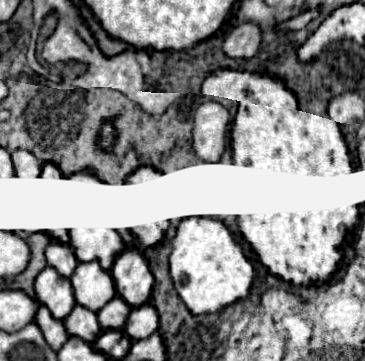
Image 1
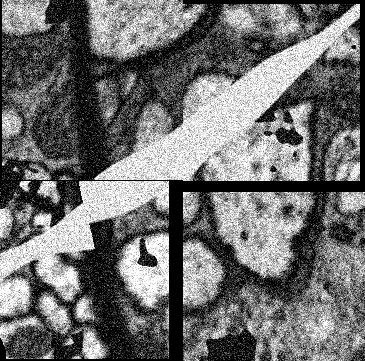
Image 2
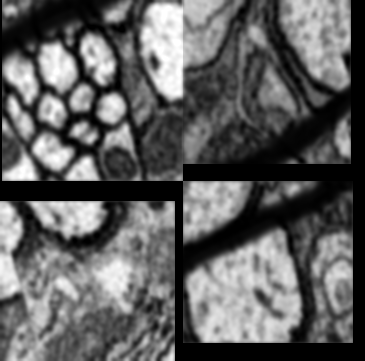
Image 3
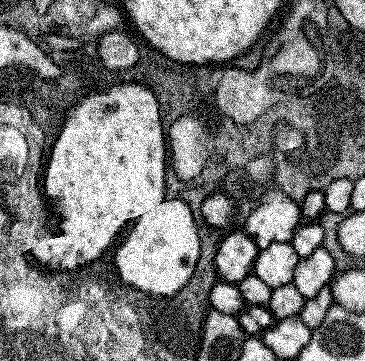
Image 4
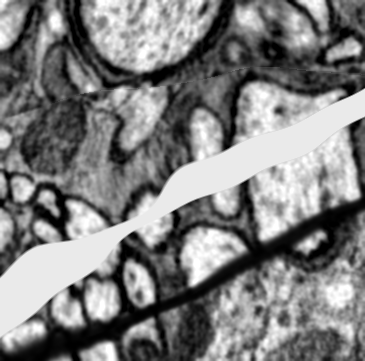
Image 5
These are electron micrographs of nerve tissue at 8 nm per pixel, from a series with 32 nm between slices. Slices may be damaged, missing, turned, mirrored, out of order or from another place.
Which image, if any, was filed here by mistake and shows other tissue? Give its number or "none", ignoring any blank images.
none

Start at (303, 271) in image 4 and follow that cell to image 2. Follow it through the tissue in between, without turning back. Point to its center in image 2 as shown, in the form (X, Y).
(58, 275)

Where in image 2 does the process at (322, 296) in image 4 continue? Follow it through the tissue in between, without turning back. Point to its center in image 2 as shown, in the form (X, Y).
(56, 316)

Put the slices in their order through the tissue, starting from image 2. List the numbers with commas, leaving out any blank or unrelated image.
2, 5, 3, 1, 4

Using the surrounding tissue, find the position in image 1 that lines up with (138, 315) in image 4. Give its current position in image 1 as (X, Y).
(230, 331)

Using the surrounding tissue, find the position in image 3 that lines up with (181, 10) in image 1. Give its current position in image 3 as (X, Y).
(202, 204)

